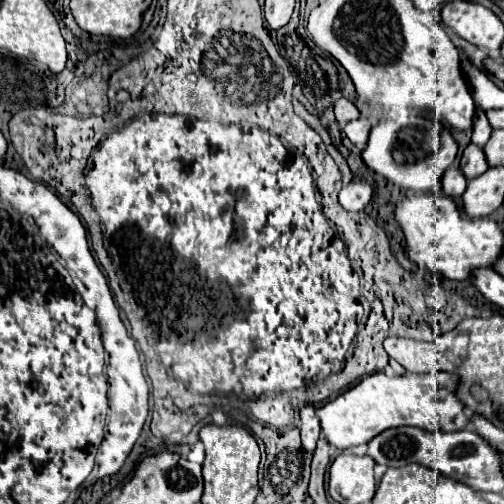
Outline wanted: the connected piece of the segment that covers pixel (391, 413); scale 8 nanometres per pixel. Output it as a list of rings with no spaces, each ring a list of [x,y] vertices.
[[[374,373],[364,377],[356,387],[338,395],[334,401],[328,401],[324,407],[316,409],[316,415],[324,427],[324,439],[340,451],[368,443],[390,427],[412,425],[428,431],[458,431],[468,425],[468,417],[462,411],[462,403],[452,395],[456,383],[456,377],[446,373],[406,373],[402,377]]]

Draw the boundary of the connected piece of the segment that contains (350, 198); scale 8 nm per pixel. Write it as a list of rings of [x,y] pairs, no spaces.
[[[350,183],[344,185],[338,201],[346,211],[362,211],[372,199],[372,187],[368,183]]]

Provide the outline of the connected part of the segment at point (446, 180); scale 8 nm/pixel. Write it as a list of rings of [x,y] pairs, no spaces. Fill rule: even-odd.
[[[448,167],[448,171],[442,177],[442,191],[448,197],[460,197],[466,189],[466,179],[462,175],[460,169],[456,167]]]

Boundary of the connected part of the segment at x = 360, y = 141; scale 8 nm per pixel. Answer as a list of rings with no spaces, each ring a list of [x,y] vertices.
[[[360,117],[356,121],[350,121],[346,123],[344,127],[344,133],[346,137],[354,143],[354,145],[364,145],[368,141],[368,135],[370,135],[370,129],[372,129],[372,121],[366,119],[366,117]]]

